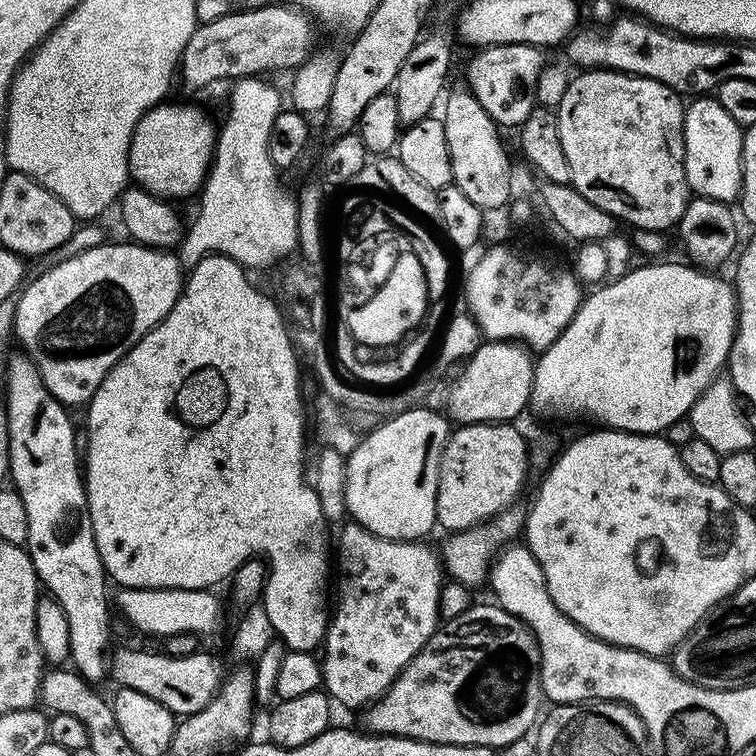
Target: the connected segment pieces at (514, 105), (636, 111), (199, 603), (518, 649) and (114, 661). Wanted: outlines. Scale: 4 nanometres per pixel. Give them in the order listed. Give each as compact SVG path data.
M490 44L481 47L477 52L480 53L468 64L467 87L474 98L478 98L482 110L486 110L486 114L490 114L492 121L501 129L519 129L520 125L526 122L526 118L530 118L534 107L536 83L540 77L540 71L546 67L545 49L534 44Z
M593 68L573 75L568 82L566 94L562 94L562 102L555 108L556 125L558 126L558 138L562 138L562 151L566 153L566 162L570 166L570 183L572 187L582 194L594 206L606 210L617 221L625 220L633 224L633 229L645 232L664 232L668 228L675 229L680 223L682 214L686 210L690 199L690 189L686 182L686 170L684 169L684 110L686 107L681 93L670 90L662 82L654 78L636 76L633 72L617 72L607 68Z
M120 588L115 593L114 604L120 607L120 612L140 632L148 636L173 636L193 632L198 637L207 637L207 632L212 632L220 624L220 600L212 590L199 588L198 590L182 590L181 588Z
M489 602L489 604L476 604L473 608L458 613L456 620L450 621L449 624L441 623L435 634L426 642L426 646L401 670L396 681L379 698L363 709L364 724L362 724L362 728L363 731L370 732L373 736L401 736L411 740L427 740L430 744L465 744L468 748L499 750L525 739L537 727L545 704L542 678L540 677L540 647L536 644L536 639L532 637L532 631L514 614L510 614L495 602Z
M136 648L133 652L120 652L111 657L110 672L116 675L120 688L138 690L138 694L146 694L146 698L154 698L154 702L162 702L166 710L175 712L177 717L193 716L202 710L216 697L221 684L226 679L226 667L216 656L207 650L190 654L186 658L168 656L163 650L143 652Z

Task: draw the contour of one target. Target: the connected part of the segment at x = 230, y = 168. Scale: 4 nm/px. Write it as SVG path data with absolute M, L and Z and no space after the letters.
M241 77L231 85L230 98L228 100L228 116L219 132L217 133L216 147L213 148L212 165L209 168L208 176L204 180L204 185L198 196L200 200L200 208L198 210L198 216L193 224L189 225L189 228L185 231L184 240L180 244L178 249L178 259L181 267L186 270L194 268L198 262L204 259L208 255L224 255L231 258L231 260L238 261L241 267L253 270L252 268L262 268L270 265L272 262L278 261L280 258L288 255L298 244L297 238L297 208L296 200L286 192L285 188L280 184L278 176L280 176L279 169L273 164L273 160L269 154L269 138L271 127L274 124L274 118L282 110L282 104L280 104L279 92L270 84L264 82L263 77Z

